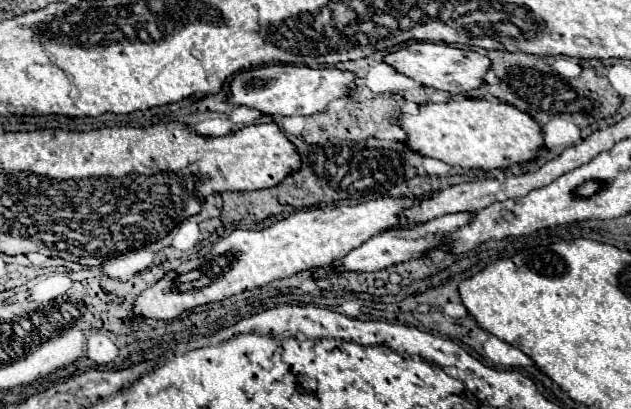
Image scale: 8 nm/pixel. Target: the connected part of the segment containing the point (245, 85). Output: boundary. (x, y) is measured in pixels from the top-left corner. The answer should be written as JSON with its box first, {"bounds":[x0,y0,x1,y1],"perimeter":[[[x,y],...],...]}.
{"bounds":[228,64,354,116],"perimeter":[[[274,64],[236,74],[230,84],[228,102],[234,106],[258,110],[266,116],[310,116],[322,112],[330,100],[344,98],[352,82],[354,74],[342,70],[312,70],[308,66]]]}

